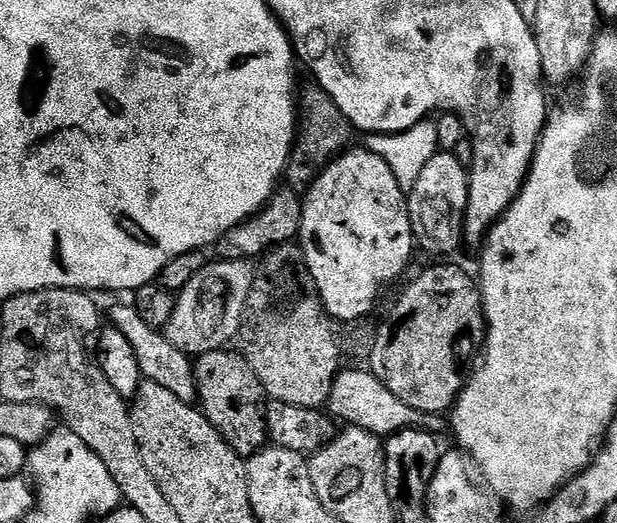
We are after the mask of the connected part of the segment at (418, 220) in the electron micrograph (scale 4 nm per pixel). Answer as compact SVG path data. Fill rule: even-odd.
M437 151L424 166L414 185L408 191L406 209L410 211L410 225L417 247L435 252L438 258L446 258L464 244L466 207L470 197L470 177L467 165L461 164L454 152Z

